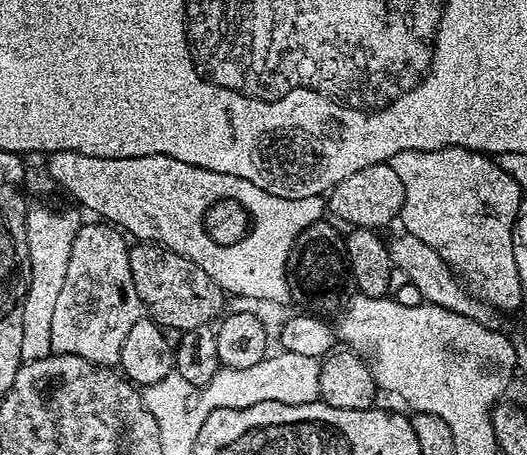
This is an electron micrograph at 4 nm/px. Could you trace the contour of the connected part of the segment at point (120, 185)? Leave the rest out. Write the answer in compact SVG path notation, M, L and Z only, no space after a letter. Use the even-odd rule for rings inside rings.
M59 150L55 154L47 155L46 177L63 186L71 186L71 194L80 202L78 205L84 211L96 210L107 222L128 230L139 242L154 242L169 248L189 260L199 263L199 267L209 272L211 279L228 295L240 294L243 298L256 298L259 302L283 302L289 298L289 283L287 280L287 261L289 251L295 243L295 236L309 224L320 221L325 214L324 195L301 196L300 198L282 198L273 196L257 184L249 184L241 176L229 176L221 172L209 172L175 160L164 154L150 154L137 156L139 162L95 162L97 156L88 156L87 170L83 170L81 152ZM234 200L247 209L250 226L245 236L231 244L218 243L213 236L207 234L205 221L207 210L213 202Z

